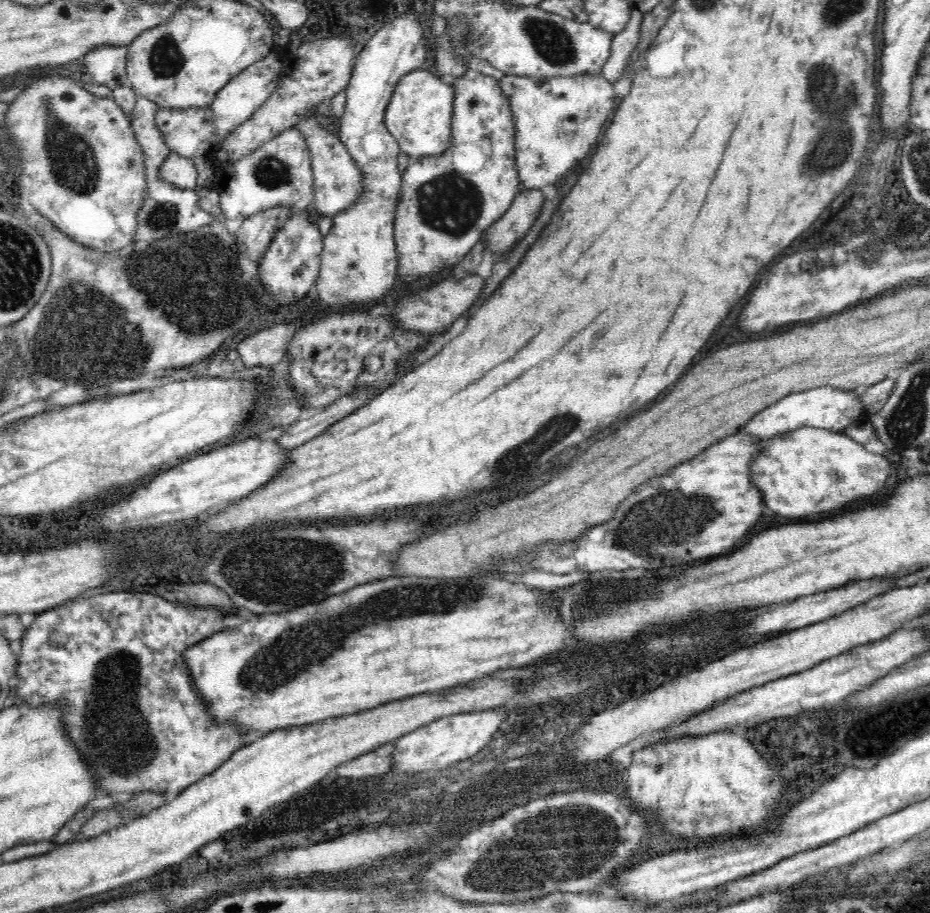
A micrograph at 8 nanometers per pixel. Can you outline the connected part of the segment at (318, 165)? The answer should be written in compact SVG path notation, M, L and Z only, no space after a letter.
M308 114L297 122L297 127L306 139L311 167L314 177L314 207L322 215L333 217L335 214L346 212L363 193L363 174L351 157L348 149L338 136L324 131L320 116Z

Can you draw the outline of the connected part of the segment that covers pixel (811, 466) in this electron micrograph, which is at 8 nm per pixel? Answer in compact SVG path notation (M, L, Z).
M806 426L782 436L774 436L770 440L760 441L763 450L751 465L750 477L761 491L764 504L772 508L772 512L776 512L778 516L788 516L796 520L820 520L826 516L834 516L854 506L856 502L870 502L870 494L874 496L874 500L882 498L888 490L888 484L895 480L896 471L892 469L892 464L886 456L868 452L864 445L843 432L830 432L825 428Z

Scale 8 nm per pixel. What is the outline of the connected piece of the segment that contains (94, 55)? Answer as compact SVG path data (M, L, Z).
M98 46L84 55L82 66L86 74L92 76L92 84L108 86L110 90L125 86L128 83L125 69L127 62L127 47Z

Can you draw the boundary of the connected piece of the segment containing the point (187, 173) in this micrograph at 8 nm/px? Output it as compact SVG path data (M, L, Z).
M171 152L160 165L159 177L160 180L169 182L178 188L189 188L190 190L199 188L196 184L198 172L192 158L184 158L177 152Z

